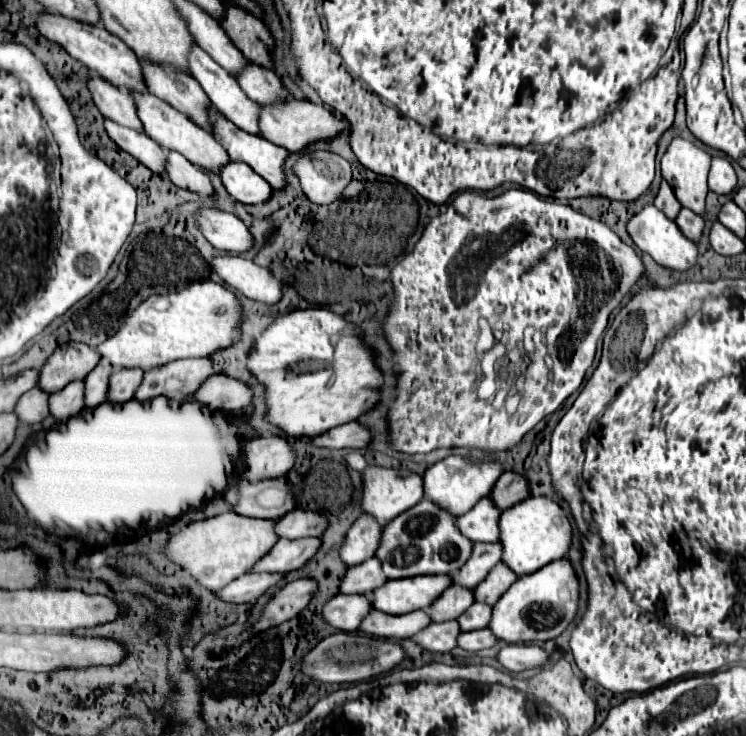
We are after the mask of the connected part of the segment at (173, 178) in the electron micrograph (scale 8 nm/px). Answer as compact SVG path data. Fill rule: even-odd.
M178 152L168 154L166 168L170 174L170 182L176 184L178 188L186 188L186 190L200 194L200 196L212 196L214 194L214 186L212 186L208 174L204 174L200 168L190 164Z

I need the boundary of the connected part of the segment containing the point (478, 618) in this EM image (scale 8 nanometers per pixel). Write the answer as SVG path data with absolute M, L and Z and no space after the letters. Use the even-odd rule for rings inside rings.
M474 602L472 608L468 608L468 612L464 612L464 616L460 616L460 628L462 632L470 632L470 630L480 630L484 626L488 626L488 620L492 616L492 606L490 604L482 604L482 602Z

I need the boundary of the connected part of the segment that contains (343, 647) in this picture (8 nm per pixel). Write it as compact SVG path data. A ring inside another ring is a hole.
M336 632L324 638L316 648L312 648L306 654L302 662L302 674L314 680L320 680L320 682L336 682L336 684L338 682L360 682L360 680L394 670L404 660L404 656L406 656L404 648L390 640L372 638L360 632Z

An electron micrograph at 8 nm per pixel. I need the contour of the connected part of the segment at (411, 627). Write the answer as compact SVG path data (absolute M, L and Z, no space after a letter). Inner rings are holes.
M374 610L362 622L362 630L372 636L380 636L380 638L402 640L402 638L412 638L416 632L424 630L430 622L432 622L432 618L424 610L414 610L408 614L400 614L400 616Z

